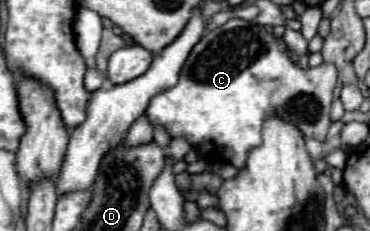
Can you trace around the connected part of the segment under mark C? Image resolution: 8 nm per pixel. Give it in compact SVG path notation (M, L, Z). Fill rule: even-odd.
M234 17L226 25L206 33L194 45L180 71L178 83L152 97L148 105L148 117L152 123L164 125L172 137L186 135L202 157L218 163L230 163L236 169L244 169L248 153L262 143L260 131L264 117L270 111L276 113L280 119L296 125L306 139L326 139L328 127L332 125L330 107L334 87L336 67L332 63L302 69L288 57L288 47L282 37L276 37L272 31L266 31L266 27L258 25L256 21L244 21Z

